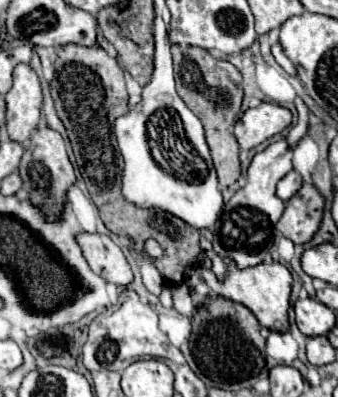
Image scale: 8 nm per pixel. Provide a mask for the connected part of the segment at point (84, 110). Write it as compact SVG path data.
M66 44L66 46L60 46L58 52L56 52L56 72L58 72L58 80L60 80L60 96L64 100L64 106L62 108L56 108L58 110L58 116L62 118L66 130L68 130L68 138L72 142L72 148L74 148L74 154L76 154L76 162L80 166L80 172L86 180L86 188L94 200L94 204L98 206L100 210L100 218L102 222L106 224L108 230L112 230L114 234L118 236L130 236L136 240L138 244L138 252L144 254L144 240L146 238L154 238L160 242L162 250L164 250L164 256L160 260L150 260L154 262L154 266L160 270L162 278L166 284L172 284L172 282L180 282L184 278L184 270L186 266L190 264L196 264L198 262L198 256L200 256L200 234L196 228L192 228L190 224L182 222L180 218L174 218L172 214L168 216L164 212L164 218L160 218L160 212L158 210L142 210L142 208L136 208L136 206L130 206L122 194L120 194L120 176L122 176L122 156L118 154L118 144L116 144L116 138L114 138L114 120L122 114L128 112L128 92L126 92L126 82L124 82L124 70L120 68L120 64L108 56L106 50L102 50L100 46L80 46L80 44Z

